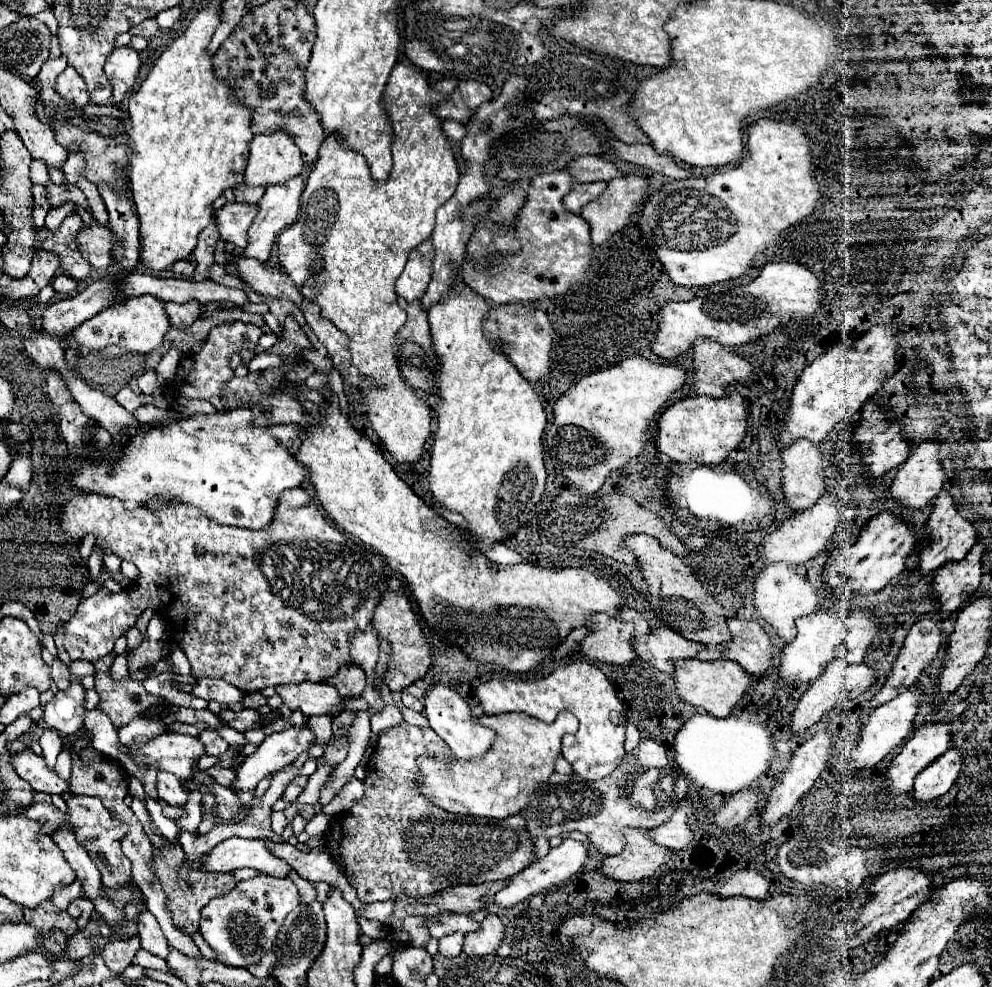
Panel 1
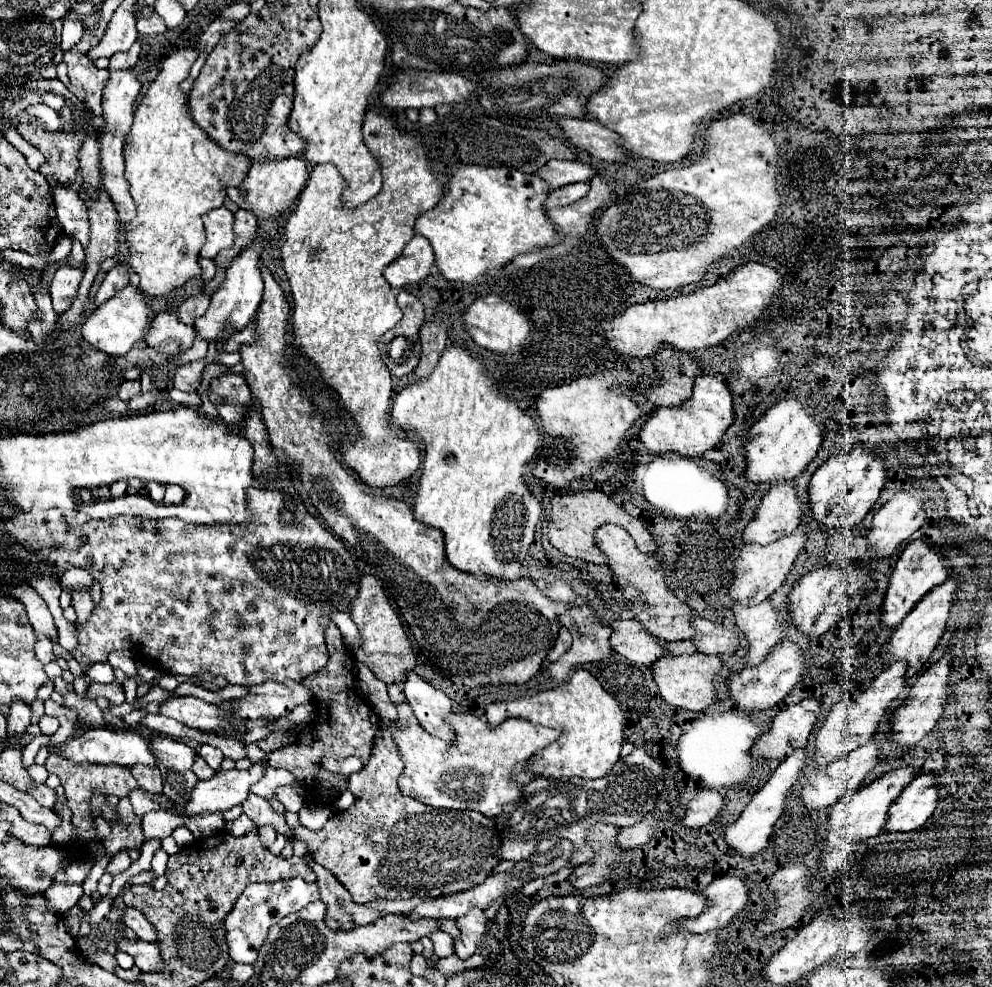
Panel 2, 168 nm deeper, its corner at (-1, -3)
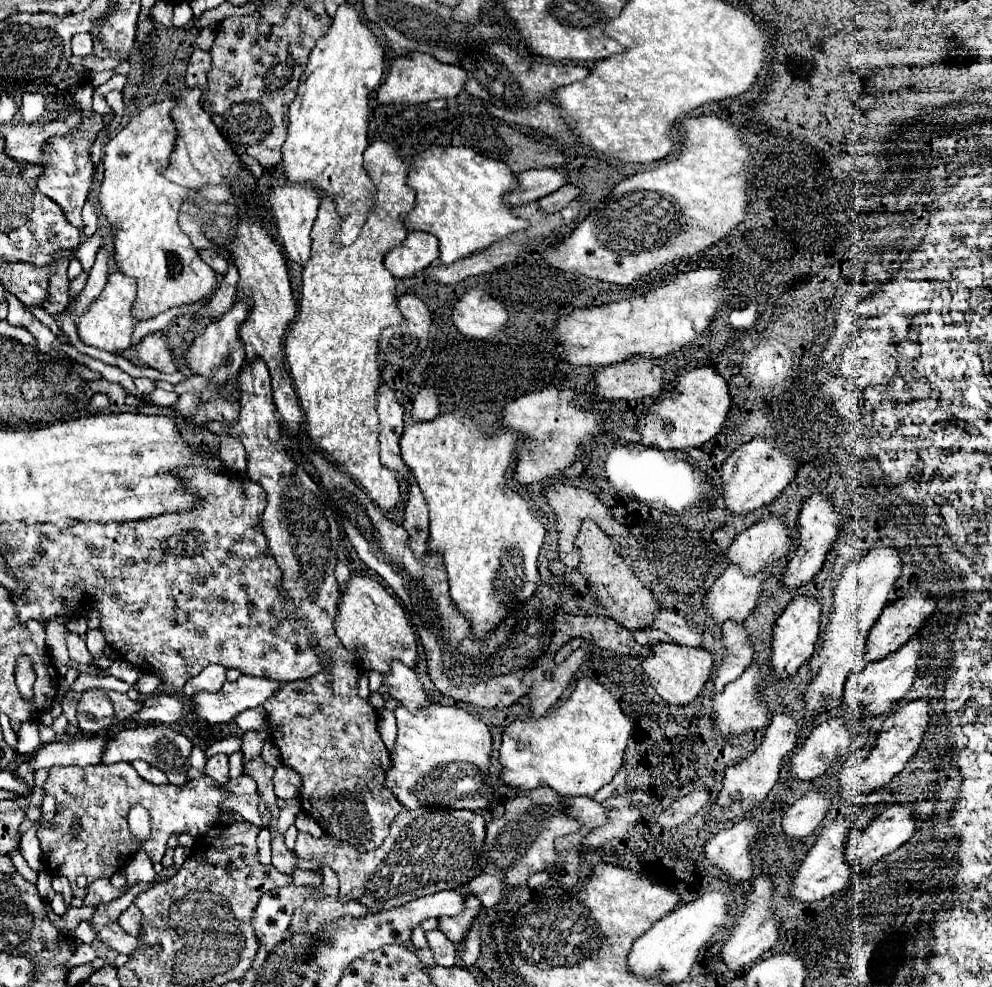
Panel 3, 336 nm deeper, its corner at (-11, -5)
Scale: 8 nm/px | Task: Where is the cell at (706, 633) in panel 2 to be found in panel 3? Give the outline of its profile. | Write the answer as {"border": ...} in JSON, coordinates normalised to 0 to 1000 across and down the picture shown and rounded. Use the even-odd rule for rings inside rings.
{"border":[[[664,620],[660,626],[660,634],[662,638],[674,642],[682,652],[689,655],[697,655],[697,657],[707,657],[709,655],[709,642],[707,636],[697,632],[693,626],[680,622],[680,620]]]}

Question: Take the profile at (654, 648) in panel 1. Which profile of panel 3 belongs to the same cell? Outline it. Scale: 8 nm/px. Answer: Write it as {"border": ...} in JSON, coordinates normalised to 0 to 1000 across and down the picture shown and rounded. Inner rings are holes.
{"border":[[[561,622],[557,632],[559,632],[559,640],[557,640],[553,661],[561,661],[572,648],[586,644],[590,648],[600,650],[600,655],[616,659],[620,663],[656,665],[656,657],[642,652],[638,640],[626,636],[626,632],[622,632],[618,626]]]}

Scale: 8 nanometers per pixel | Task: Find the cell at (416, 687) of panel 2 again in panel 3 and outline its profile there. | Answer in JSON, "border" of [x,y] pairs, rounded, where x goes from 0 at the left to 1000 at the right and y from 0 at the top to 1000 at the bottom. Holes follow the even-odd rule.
{"border":[[[394,673],[394,683],[388,685],[388,695],[392,695],[392,703],[406,715],[410,715],[414,721],[422,721],[424,717],[439,713],[424,697],[418,679],[408,673]]]}

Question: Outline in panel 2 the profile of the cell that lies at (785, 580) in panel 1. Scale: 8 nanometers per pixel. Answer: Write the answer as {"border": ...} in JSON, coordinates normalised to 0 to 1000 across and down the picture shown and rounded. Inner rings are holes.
{"border":[[[775,608],[761,614],[739,612],[737,618],[741,622],[741,634],[753,648],[753,663],[749,673],[763,675],[773,665],[773,661],[787,650],[791,628],[787,628]]]}

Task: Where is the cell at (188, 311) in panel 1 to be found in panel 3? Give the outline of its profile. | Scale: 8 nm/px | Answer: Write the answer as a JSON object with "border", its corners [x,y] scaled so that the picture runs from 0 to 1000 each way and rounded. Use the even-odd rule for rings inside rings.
{"border":[[[156,336],[156,338],[146,340],[138,353],[138,359],[146,371],[152,371],[160,377],[178,375],[178,367],[174,363],[174,355],[170,351],[168,336]]]}

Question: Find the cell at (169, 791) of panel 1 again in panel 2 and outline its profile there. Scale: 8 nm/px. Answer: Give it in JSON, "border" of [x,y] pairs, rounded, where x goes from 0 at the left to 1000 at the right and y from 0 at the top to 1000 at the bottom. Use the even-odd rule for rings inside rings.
{"border":[[[132,776],[132,784],[136,786],[136,790],[150,802],[158,804],[164,800],[164,792],[162,792],[162,782],[158,776]]]}

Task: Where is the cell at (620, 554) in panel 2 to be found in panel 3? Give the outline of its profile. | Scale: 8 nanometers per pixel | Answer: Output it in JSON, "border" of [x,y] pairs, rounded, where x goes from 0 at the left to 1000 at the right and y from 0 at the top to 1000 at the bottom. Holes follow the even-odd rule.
{"border":[[[590,527],[580,551],[588,561],[584,578],[592,586],[594,596],[598,598],[600,606],[606,610],[610,624],[622,628],[634,638],[656,636],[660,630],[660,620],[666,618],[666,612],[660,608],[660,602],[640,584],[640,580],[630,569],[630,565],[622,561],[622,553],[624,553],[622,547],[610,541],[600,529]]]}

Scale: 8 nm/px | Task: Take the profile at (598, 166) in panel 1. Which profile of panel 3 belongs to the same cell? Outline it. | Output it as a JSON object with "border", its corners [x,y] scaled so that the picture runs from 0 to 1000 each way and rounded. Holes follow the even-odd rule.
{"border":[[[566,170],[531,172],[523,176],[523,195],[515,195],[515,199],[511,199],[511,207],[525,209],[525,207],[541,205],[543,201],[557,197],[570,186],[574,186],[574,178]]]}

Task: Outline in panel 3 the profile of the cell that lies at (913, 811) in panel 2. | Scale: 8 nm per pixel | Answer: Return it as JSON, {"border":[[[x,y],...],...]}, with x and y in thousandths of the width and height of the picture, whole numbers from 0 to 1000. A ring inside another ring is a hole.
{"border":[[[898,815],[868,845],[862,845],[862,843],[856,845],[856,851],[854,851],[854,871],[862,879],[864,886],[874,881],[888,867],[898,865],[900,861],[904,861],[908,855],[912,855],[922,845],[924,827],[922,827],[920,821],[922,821],[922,815]]]}

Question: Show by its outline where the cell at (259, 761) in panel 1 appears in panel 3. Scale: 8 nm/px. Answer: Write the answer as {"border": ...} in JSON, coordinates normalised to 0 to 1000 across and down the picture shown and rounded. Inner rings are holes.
{"border":[[[118,772],[118,774],[110,774],[110,776],[108,774],[98,774],[98,776],[86,776],[86,778],[55,776],[55,778],[49,780],[49,788],[45,790],[45,804],[53,804],[57,809],[57,813],[66,815],[66,819],[53,829],[55,839],[37,843],[37,849],[41,851],[45,883],[49,883],[51,888],[55,888],[55,886],[68,888],[70,894],[72,894],[72,900],[74,900],[74,908],[78,908],[78,910],[86,910],[88,900],[98,890],[104,890],[104,888],[112,890],[116,883],[126,879],[126,875],[140,861],[148,863],[152,873],[162,873],[162,869],[166,865],[166,855],[172,849],[172,845],[186,845],[189,843],[195,849],[205,847],[207,843],[211,843],[221,833],[221,821],[223,821],[221,815],[235,806],[227,796],[219,794],[211,786],[205,786],[201,790],[191,790],[189,796],[174,796],[174,794],[156,796],[156,794],[144,790],[130,772]],[[134,815],[144,815],[152,825],[152,849],[146,851],[142,857],[134,851],[134,847],[130,843],[130,837],[128,837],[128,825],[130,825]],[[76,831],[82,837],[82,841],[78,845],[74,843],[74,833]]]}

